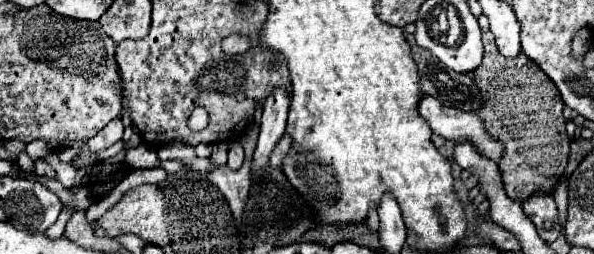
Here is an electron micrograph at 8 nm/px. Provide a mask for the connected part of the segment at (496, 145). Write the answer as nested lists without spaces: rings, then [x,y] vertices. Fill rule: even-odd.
[[[424,96],[418,106],[420,106],[420,116],[430,124],[434,134],[440,134],[442,138],[454,144],[470,142],[474,148],[478,148],[476,150],[478,154],[486,156],[496,164],[500,162],[504,154],[502,144],[486,132],[486,126],[480,116],[472,112],[462,112],[458,108],[440,106],[440,102],[434,100],[432,96]]]

